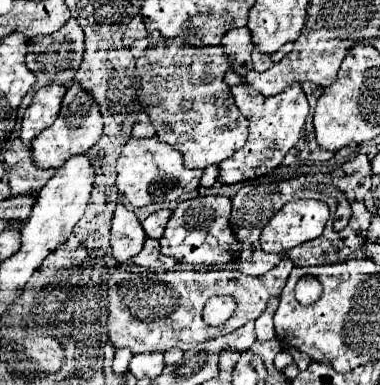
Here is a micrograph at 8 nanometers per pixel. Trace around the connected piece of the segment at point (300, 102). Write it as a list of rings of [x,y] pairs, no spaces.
[[[239,84],[231,88],[231,94],[235,98],[237,108],[247,116],[249,120],[249,136],[245,146],[233,154],[231,158],[223,160],[219,164],[219,182],[221,184],[237,184],[243,180],[259,178],[269,174],[273,168],[281,166],[283,156],[297,144],[303,132],[303,124],[309,114],[309,102],[301,88],[301,84],[291,84],[291,88],[285,88],[281,94],[265,98],[249,84]]]

